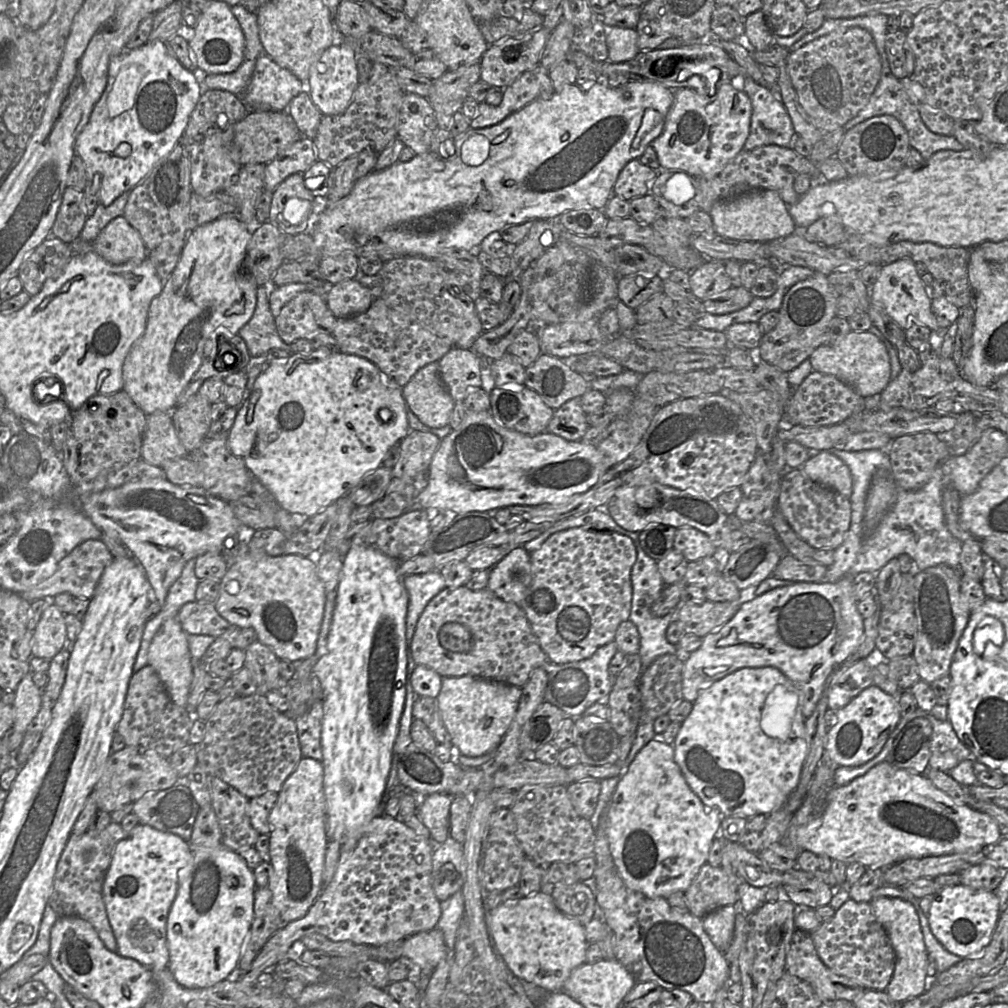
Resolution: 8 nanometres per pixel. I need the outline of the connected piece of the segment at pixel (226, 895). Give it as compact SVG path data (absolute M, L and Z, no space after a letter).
M223 844L192 849L190 863L179 872L177 896L167 920L168 968L174 979L188 989L207 988L228 979L237 969L254 919L255 877L239 853Z

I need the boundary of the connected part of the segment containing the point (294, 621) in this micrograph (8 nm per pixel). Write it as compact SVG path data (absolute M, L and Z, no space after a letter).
M243 528L238 531L238 559L230 567L228 567L226 574L219 581L219 593L214 603L216 611L229 623L239 628L250 627L256 632L256 639L262 644L268 646L280 660L287 660L292 663L300 662L304 659L310 658L315 655L317 650L317 641L323 621L325 603L327 592L325 586L317 574L317 565L315 559L311 557L304 557L301 555L284 554L280 556L270 556L263 553L253 553L248 549L247 539L250 537L250 533L254 532L249 529Z

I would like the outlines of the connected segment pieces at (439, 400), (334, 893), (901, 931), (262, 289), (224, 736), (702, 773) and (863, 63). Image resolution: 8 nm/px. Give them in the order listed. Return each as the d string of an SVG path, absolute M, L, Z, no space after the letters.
M438 362L419 369L403 388L403 397L424 425L442 428L449 424L455 401L441 382Z
M375 816L364 828L358 840L349 839L340 844L340 858L330 884L324 888L307 914L276 931L261 951L277 952L277 957L287 953L295 941L307 934L317 933L331 941L350 941L356 945L378 946L393 941L403 941L417 933L436 928L441 916L440 901L432 887L432 854L434 843L417 835L395 818Z
M885 896L873 898L870 905L876 919L887 932L896 953L895 969L886 988L887 994L895 1002L904 1002L921 995L928 988L928 951L916 909L908 901Z
M259 285L254 313L238 332L247 344L250 357L265 357L273 348L291 350L291 345L285 343L277 332L275 318L270 310L269 297L270 286Z
M259 692L219 701L205 721L203 741L195 746L197 763L208 775L218 777L249 799L268 792L278 793L302 757L295 720L277 711L268 703L265 694Z
M775 667L740 668L711 685L702 687L697 698L692 703L692 710L689 716L681 723L681 728L673 743L675 762L679 766L688 787L699 797L704 805L717 809L722 817L734 816L747 819L757 814L768 816L780 810L786 804L791 793L797 788L808 754L806 718L803 715L803 708L804 693Z
M860 27L838 29L791 51L787 70L798 101L816 127L835 131L869 102L881 77L881 59L872 35Z

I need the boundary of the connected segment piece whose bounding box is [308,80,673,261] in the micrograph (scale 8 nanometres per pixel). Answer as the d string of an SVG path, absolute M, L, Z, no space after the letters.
M598 80L587 86L579 86L576 83L566 85L560 91L554 92L550 98L534 100L497 125L482 129L470 128L461 135L453 136L455 153L448 158L426 152L415 154L407 162L397 160L386 169L371 171L355 183L346 197L337 202L326 204L319 215L312 212L309 218L308 233L315 241L318 257L336 256L343 251L351 250L357 257L377 255L383 261L402 256L422 256L436 259L449 251L464 249L470 252L470 249L479 246L488 234L501 231L509 225L519 225L535 220L558 220L563 213L570 210L589 208L604 210L609 199L614 195L614 185L621 170L631 160L639 159L646 147L660 136L672 104L673 90L657 82L630 81L622 86L611 87Z

